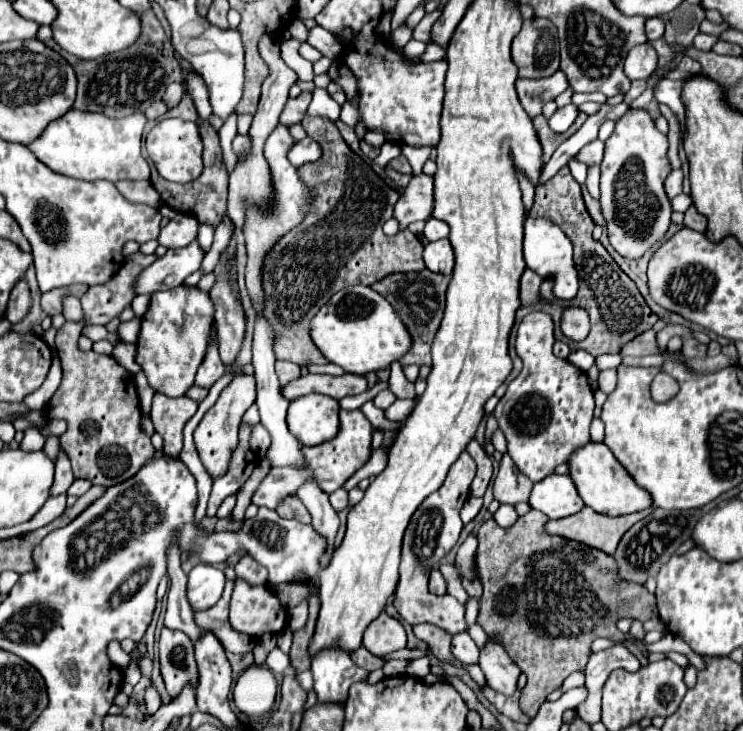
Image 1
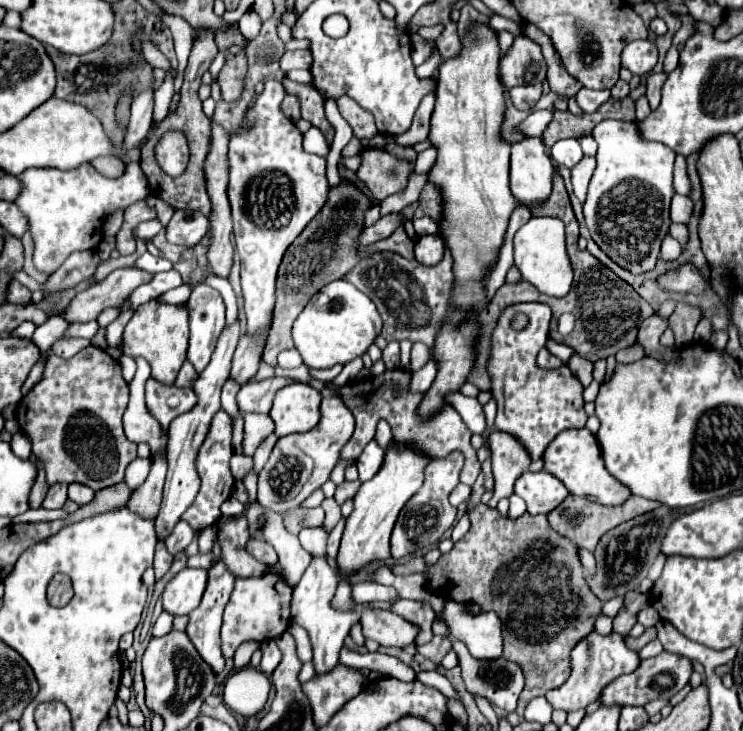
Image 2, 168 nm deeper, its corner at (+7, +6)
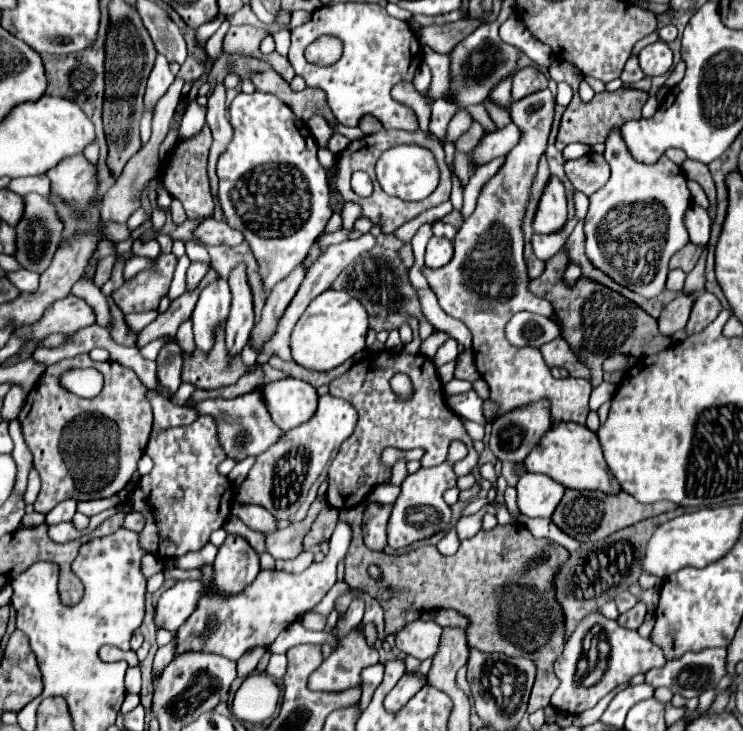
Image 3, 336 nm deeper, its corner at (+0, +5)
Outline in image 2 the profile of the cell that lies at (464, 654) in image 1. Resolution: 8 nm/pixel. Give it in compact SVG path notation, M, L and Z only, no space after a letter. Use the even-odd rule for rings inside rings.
M452 641L452 649L458 653L460 667L462 667L462 679L464 679L464 683L466 683L466 689L468 689L472 695L484 697L484 699L488 699L490 703L494 703L496 707L512 713L512 711L516 709L518 695L520 695L522 689L524 689L524 671L522 671L522 667L518 667L518 663L508 661L508 659L504 659L504 657L498 657L498 659L492 659L492 661L472 659L470 651L468 651L466 645L462 645L460 641Z

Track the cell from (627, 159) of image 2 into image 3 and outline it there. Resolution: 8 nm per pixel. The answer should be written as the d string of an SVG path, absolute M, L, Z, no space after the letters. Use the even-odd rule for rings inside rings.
M621 128L609 132L605 146L611 178L589 198L591 204L585 216L585 252L589 260L615 282L645 298L653 298L665 288L669 258L689 240L683 226L685 210L691 204L685 174L665 154L655 164L635 160L623 140Z

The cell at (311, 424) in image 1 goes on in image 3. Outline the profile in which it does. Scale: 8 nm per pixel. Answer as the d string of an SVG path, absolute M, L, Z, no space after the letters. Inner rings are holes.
M285 378L263 386L263 400L273 422L283 432L289 432L313 418L319 396L311 384L297 378Z

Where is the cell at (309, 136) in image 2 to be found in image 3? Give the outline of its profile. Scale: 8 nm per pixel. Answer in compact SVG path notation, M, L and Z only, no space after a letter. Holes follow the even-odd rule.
M335 132L335 134L327 140L327 150L329 150L329 152L333 152L335 156L337 156L337 154L341 154L347 146L349 146L349 140L347 140L343 134L339 134L339 132Z

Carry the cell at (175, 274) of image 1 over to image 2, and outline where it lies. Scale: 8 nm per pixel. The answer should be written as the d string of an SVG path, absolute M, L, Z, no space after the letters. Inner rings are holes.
M128 267L128 269L116 269L112 271L104 281L90 285L88 289L80 291L70 305L64 309L62 317L70 323L84 323L92 321L104 311L106 307L122 307L126 297L140 287L142 283L148 283L152 279L152 273Z

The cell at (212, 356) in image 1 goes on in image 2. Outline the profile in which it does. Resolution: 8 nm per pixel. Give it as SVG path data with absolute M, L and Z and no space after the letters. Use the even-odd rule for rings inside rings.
M198 285L192 291L186 309L190 315L188 359L192 361L196 373L202 373L204 367L210 363L210 355L214 353L218 335L226 325L226 307L216 289Z

